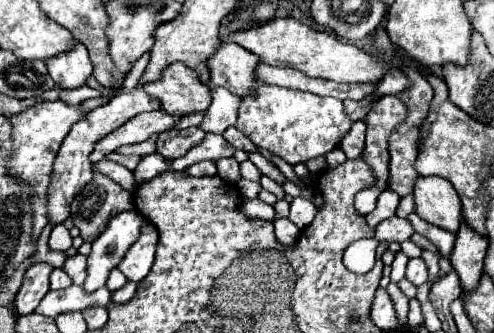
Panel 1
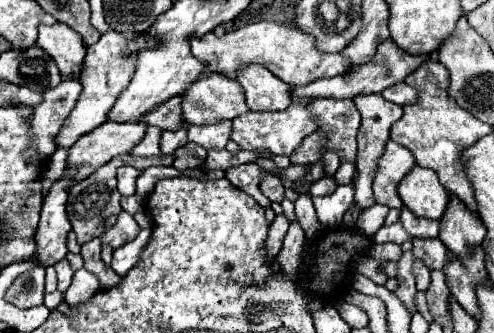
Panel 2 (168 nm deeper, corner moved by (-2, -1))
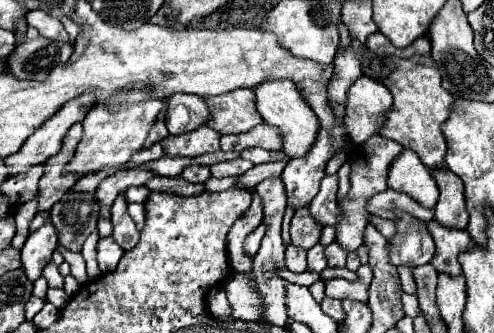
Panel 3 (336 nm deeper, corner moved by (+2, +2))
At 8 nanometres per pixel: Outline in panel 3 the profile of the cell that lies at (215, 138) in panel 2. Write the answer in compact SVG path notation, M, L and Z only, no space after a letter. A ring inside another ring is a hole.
M202 125L194 131L182 133L182 135L168 135L160 141L164 145L166 155L182 155L182 157L196 157L202 153L218 151L220 149L220 133L210 129L208 125Z

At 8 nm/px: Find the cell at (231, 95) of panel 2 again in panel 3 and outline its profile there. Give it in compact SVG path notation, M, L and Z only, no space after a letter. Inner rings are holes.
M234 89L216 97L208 97L206 105L212 113L206 125L222 135L248 131L252 125L262 121L252 105L252 89Z

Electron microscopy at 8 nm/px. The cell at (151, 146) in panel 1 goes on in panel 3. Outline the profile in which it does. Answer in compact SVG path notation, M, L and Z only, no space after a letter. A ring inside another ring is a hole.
M158 117L156 125L152 127L152 133L148 135L148 141L146 141L146 147L150 147L150 145L154 145L154 143L162 141L164 137L168 137L168 129L166 129L166 125L164 125L164 117Z

